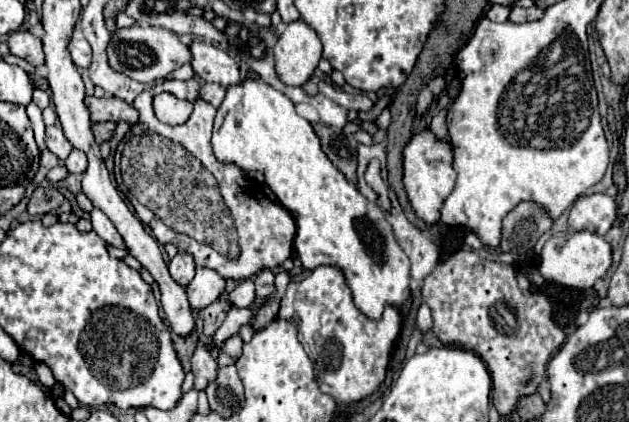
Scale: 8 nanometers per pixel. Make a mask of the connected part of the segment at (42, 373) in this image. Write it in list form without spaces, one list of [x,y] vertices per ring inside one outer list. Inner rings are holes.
[[[35,361],[33,367],[35,367],[37,375],[39,375],[39,381],[41,381],[45,387],[53,387],[53,385],[55,385],[55,377],[53,377],[51,369],[49,369],[45,363],[39,363],[39,365],[37,365],[37,361]]]

